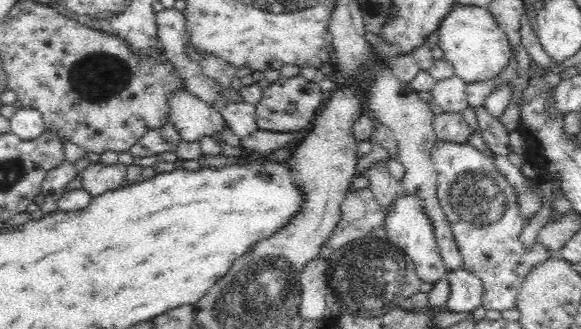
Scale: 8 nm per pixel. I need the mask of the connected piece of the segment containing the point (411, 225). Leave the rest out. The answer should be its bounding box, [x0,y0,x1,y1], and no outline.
[384,191,447,284]

